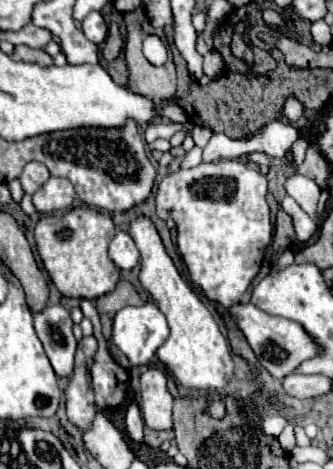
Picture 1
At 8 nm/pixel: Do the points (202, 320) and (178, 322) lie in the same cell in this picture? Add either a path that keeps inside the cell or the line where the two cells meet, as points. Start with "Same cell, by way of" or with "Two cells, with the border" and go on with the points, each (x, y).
Same cell, by way of (190, 323)

